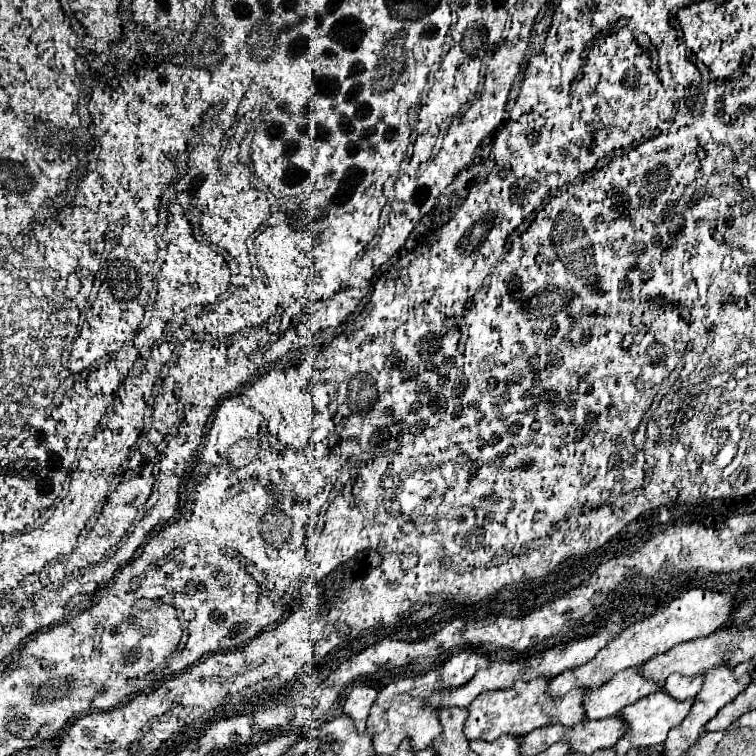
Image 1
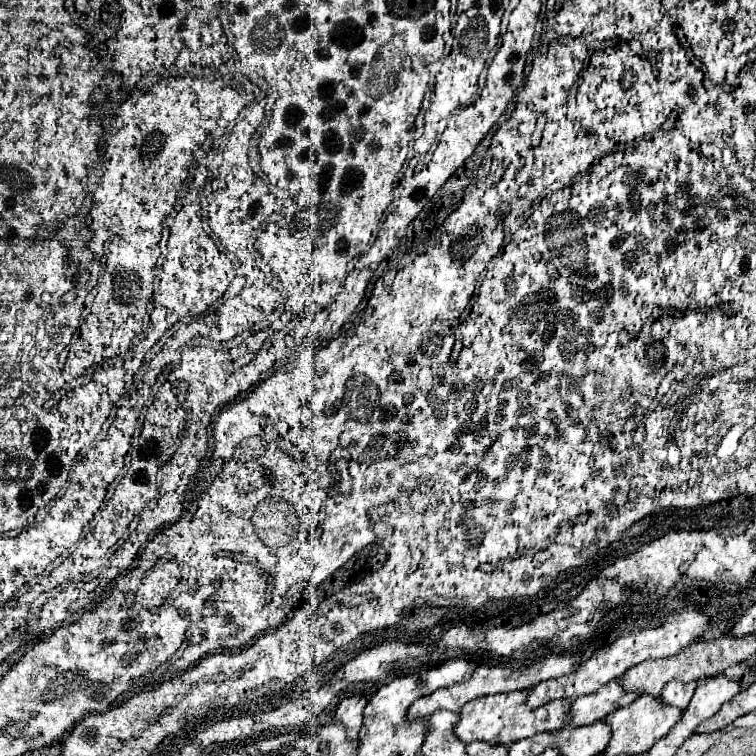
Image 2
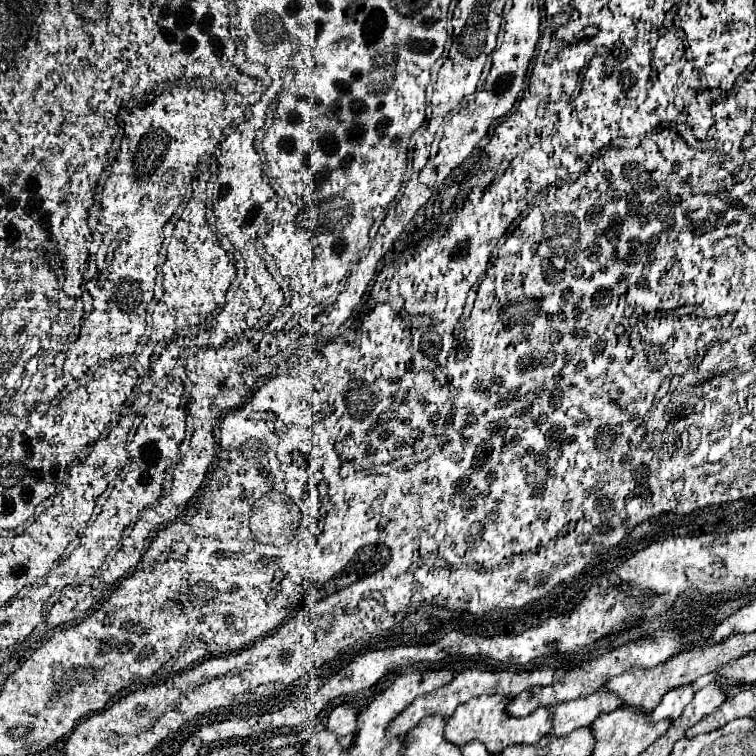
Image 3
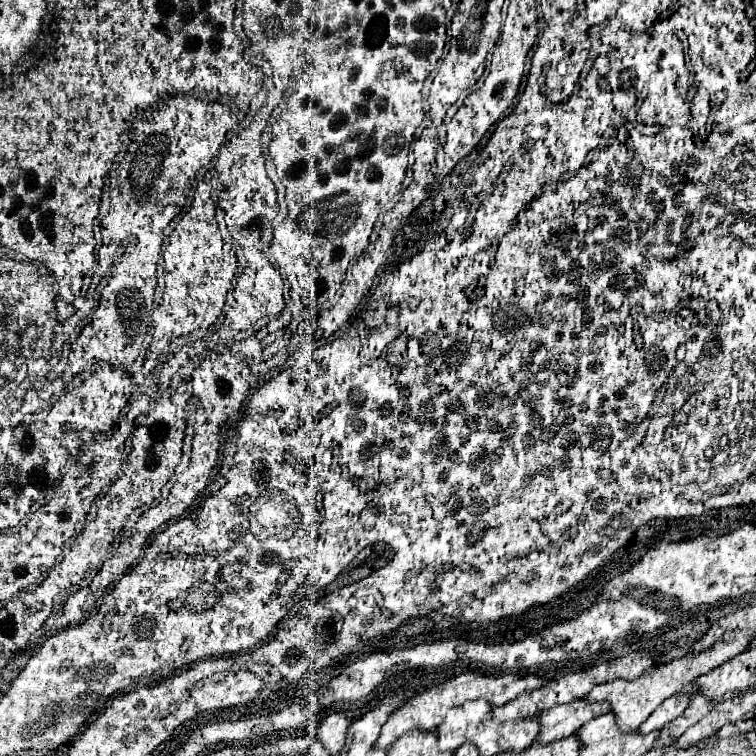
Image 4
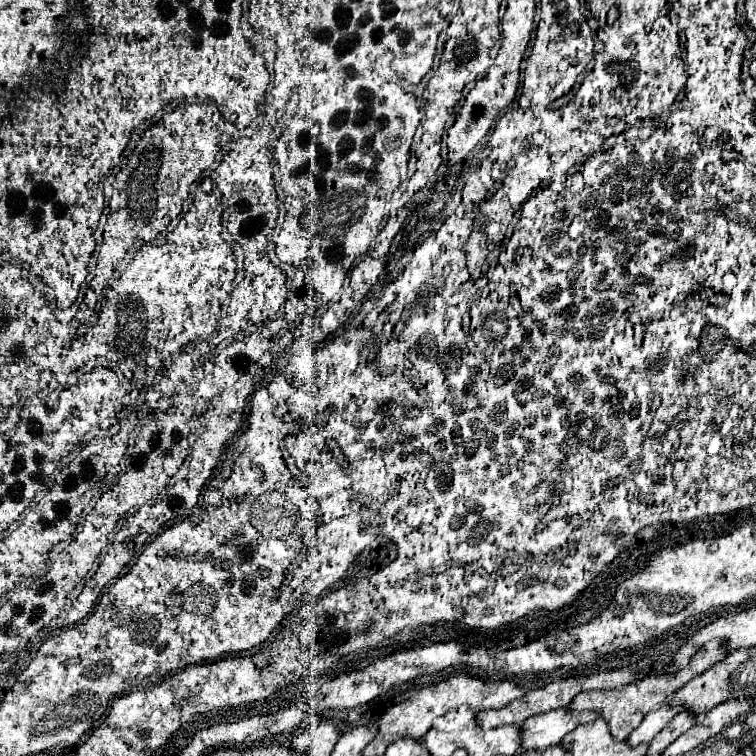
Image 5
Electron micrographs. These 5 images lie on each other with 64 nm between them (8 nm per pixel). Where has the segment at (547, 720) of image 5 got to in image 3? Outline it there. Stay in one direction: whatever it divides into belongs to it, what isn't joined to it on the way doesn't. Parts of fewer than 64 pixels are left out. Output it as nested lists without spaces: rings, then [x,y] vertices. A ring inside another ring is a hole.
[[[594,692],[588,698],[562,702],[552,708],[552,730],[548,736],[566,736],[578,728],[592,724],[602,712],[612,712],[620,706],[620,700],[610,692]]]

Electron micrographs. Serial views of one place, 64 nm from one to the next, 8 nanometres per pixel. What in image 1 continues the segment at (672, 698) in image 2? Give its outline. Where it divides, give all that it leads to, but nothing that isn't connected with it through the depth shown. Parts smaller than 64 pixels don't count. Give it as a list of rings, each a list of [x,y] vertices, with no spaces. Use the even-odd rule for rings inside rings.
[[[674,674],[674,676],[668,676],[668,680],[664,682],[664,692],[668,692],[668,696],[672,696],[674,700],[690,700],[700,690],[702,680],[704,680],[704,674],[700,674],[696,678],[686,678],[686,676]]]

